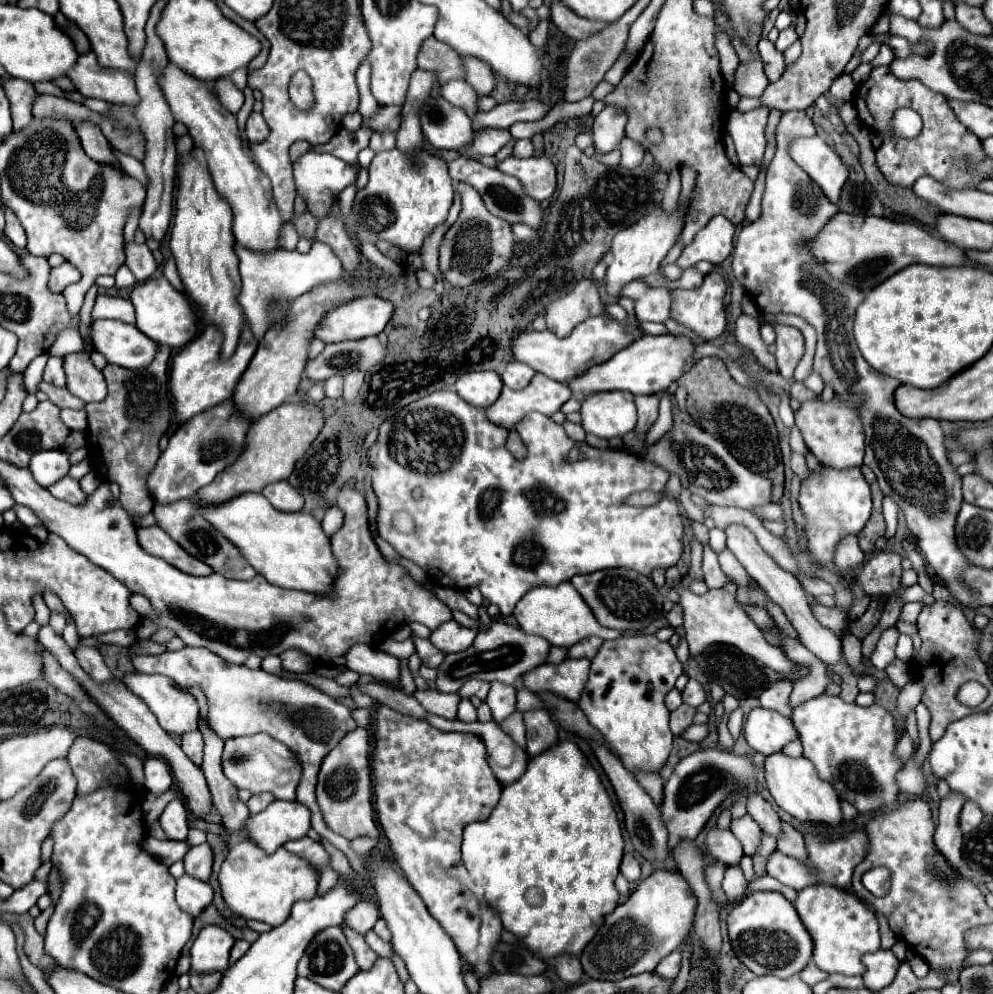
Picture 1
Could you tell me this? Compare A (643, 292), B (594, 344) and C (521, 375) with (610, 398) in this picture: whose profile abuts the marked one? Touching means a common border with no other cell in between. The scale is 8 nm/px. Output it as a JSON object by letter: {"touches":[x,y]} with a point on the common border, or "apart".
{"A":"apart","B":"apart","C":"apart"}

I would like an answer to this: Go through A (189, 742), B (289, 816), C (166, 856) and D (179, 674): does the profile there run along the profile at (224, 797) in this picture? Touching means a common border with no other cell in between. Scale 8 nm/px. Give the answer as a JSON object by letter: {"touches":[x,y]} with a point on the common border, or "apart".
{"A":{"touches":[203,744]},"B":{"touches":[245,822]},"C":"apart","D":{"touches":[214,730]}}

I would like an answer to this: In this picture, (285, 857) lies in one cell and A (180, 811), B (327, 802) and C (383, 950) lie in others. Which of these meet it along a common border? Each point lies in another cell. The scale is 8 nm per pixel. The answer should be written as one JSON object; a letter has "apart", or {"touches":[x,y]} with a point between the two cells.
{"A":"apart","B":"apart","C":"apart"}

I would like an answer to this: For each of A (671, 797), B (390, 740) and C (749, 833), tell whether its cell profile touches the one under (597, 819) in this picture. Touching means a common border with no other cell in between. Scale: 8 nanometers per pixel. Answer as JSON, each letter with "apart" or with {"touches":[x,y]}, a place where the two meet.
{"A":"apart","B":{"touches":[473,822]},"C":"apart"}

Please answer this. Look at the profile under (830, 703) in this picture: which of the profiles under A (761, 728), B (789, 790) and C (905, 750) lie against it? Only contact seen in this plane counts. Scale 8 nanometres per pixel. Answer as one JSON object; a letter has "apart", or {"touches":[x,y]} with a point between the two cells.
{"A":{"touches":[794,727]},"B":{"touches":[820,776]},"C":{"touches":[894,752]}}

